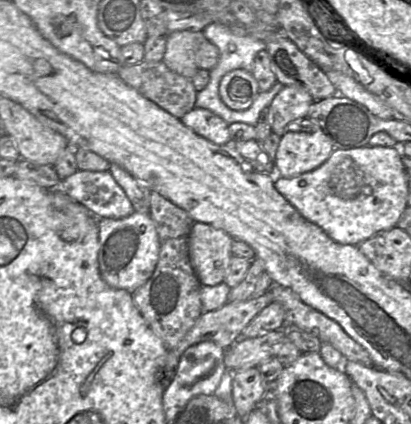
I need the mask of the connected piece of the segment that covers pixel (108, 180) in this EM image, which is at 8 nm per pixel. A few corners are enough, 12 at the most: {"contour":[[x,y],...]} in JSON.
{"contour":[[81,171],[59,190],[97,218],[134,213],[109,171]]}

